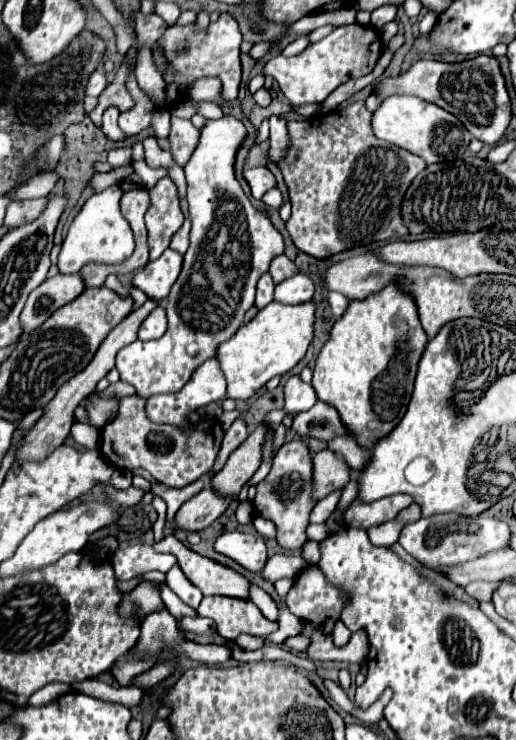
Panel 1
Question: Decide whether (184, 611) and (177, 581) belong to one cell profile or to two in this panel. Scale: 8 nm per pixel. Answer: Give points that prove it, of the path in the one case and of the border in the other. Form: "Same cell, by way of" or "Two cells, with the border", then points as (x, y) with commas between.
Two cells, with the border (164, 584), (167, 584), (187, 605), (189, 605), (189, 607), (196, 609)

